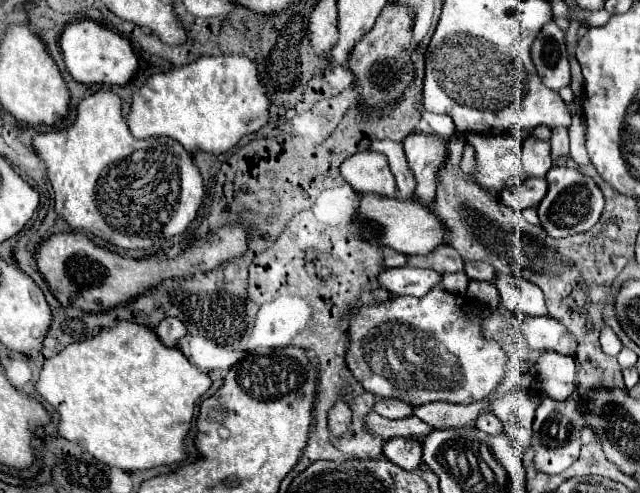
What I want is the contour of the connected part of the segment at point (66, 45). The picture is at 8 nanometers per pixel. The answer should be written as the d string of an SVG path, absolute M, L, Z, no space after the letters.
M74 20L70 22L62 36L60 36L60 48L64 54L66 70L76 82L82 84L118 84L124 86L132 74L138 68L138 58L130 46L130 42L116 32L110 32L108 28L100 26L96 20Z

